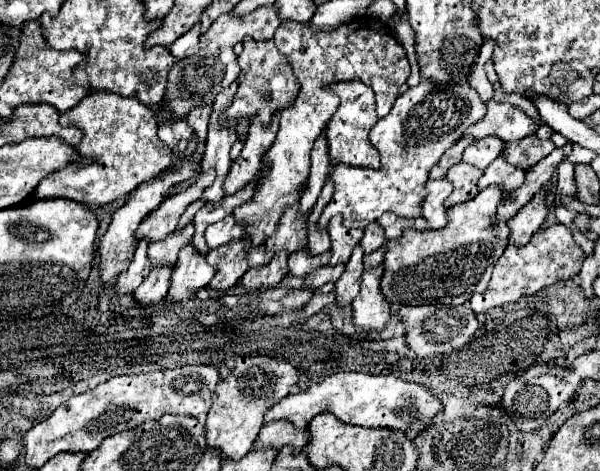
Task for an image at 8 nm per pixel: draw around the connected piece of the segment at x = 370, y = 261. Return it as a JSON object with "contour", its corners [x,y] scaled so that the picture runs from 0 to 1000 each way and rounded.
{"contour":[[[633,524],[633,529],[620,533],[620,541],[610,541],[610,546],[607,546],[607,575],[613,575],[613,571],[620,571],[620,567],[637,563],[637,554],[640,554],[637,546],[640,546],[640,524]]]}

